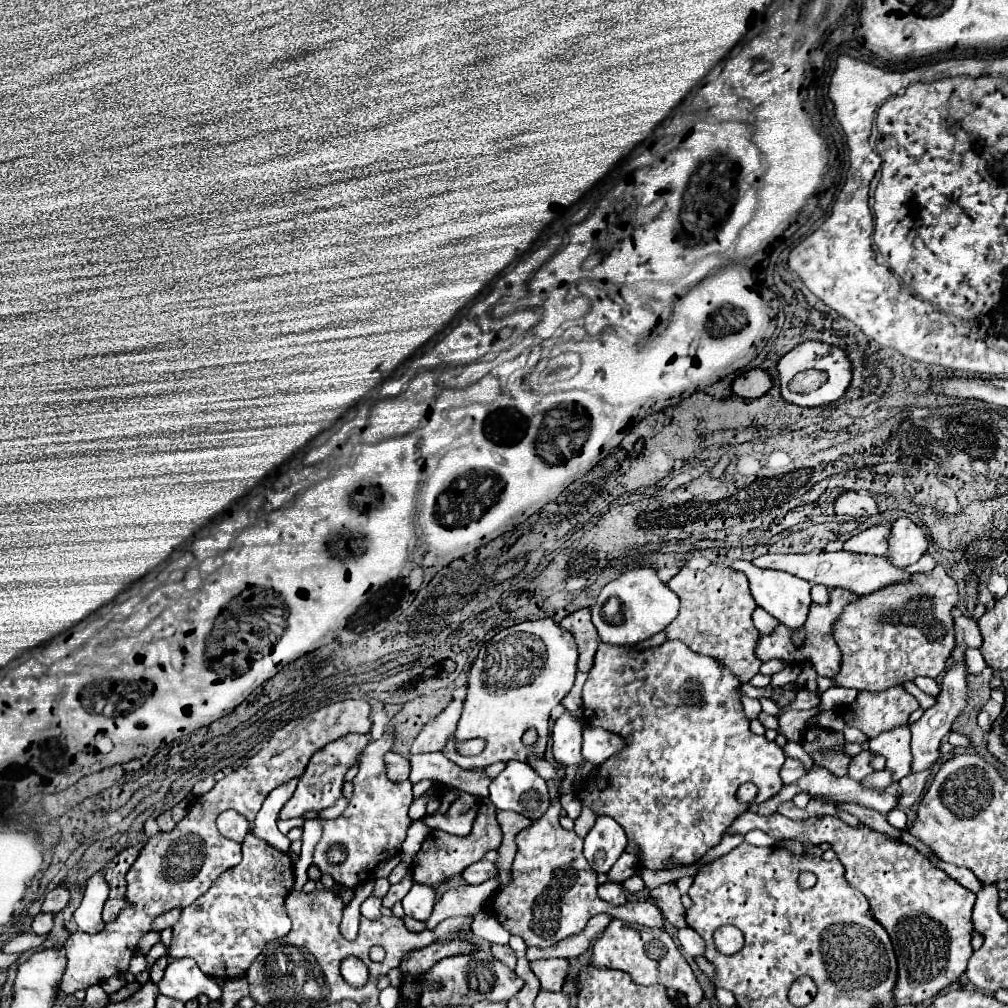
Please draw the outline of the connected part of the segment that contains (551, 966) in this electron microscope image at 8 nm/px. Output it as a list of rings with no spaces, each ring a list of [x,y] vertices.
[[[551,958],[551,960],[535,960],[531,962],[535,976],[541,982],[543,990],[561,992],[563,984],[569,978],[569,960],[567,958]]]

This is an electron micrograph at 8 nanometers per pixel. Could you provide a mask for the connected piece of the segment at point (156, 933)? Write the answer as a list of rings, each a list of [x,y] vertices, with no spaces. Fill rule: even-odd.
[[[149,930],[138,942],[139,952],[146,955],[159,942],[161,942],[161,930]]]

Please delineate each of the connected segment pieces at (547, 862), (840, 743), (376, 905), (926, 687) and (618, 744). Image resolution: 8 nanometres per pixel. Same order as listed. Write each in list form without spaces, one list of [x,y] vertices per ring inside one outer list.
[[[551,804],[539,822],[533,822],[515,836],[517,854],[513,860],[513,882],[501,890],[491,904],[493,916],[505,926],[505,930],[521,936],[527,946],[547,948],[581,932],[589,918],[597,914],[609,914],[611,918],[625,922],[663,928],[661,910],[649,900],[629,902],[627,906],[617,908],[599,898],[597,874],[583,856],[583,838],[579,838],[573,830],[561,828],[559,810],[561,808]]]
[[[807,728],[801,740],[805,752],[813,758],[813,764],[829,770],[833,776],[845,776],[851,756],[843,752],[845,738],[843,732],[819,728]]]
[[[369,898],[361,904],[361,914],[369,920],[379,920],[381,918],[381,898]]]
[[[917,678],[917,680],[915,680],[915,686],[921,688],[923,692],[931,694],[931,696],[937,696],[937,694],[939,694],[939,686],[937,686],[937,682],[931,680],[931,678]]]
[[[585,726],[583,746],[581,746],[581,754],[585,762],[593,762],[593,766],[599,766],[609,756],[617,754],[621,748],[623,748],[623,740],[617,734],[605,732],[603,728]]]

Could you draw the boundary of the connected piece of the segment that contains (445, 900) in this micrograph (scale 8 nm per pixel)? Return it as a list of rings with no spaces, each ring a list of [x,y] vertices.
[[[499,878],[489,880],[485,884],[477,884],[477,886],[461,884],[461,886],[453,888],[453,890],[447,890],[439,898],[439,902],[435,904],[435,910],[433,910],[431,918],[425,924],[427,930],[433,930],[433,926],[437,926],[439,922],[443,922],[449,916],[459,916],[459,914],[475,916],[477,912],[483,910],[485,900],[493,892],[493,888],[497,888],[497,884],[499,884]]]

